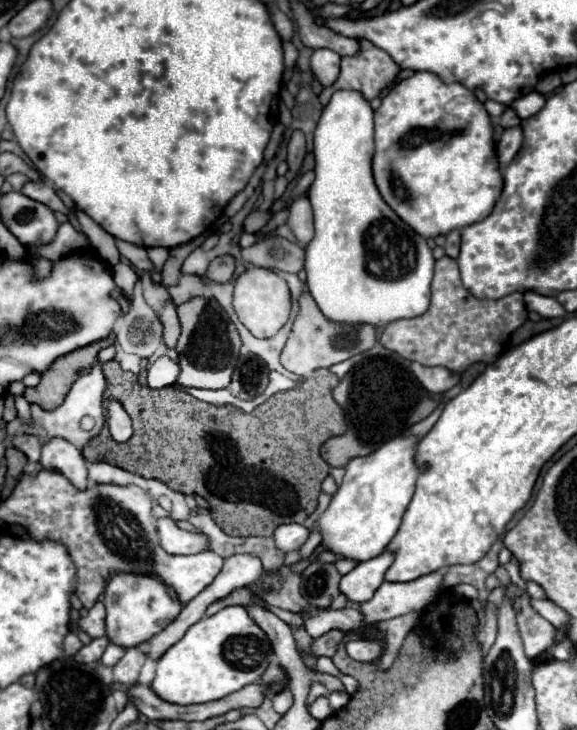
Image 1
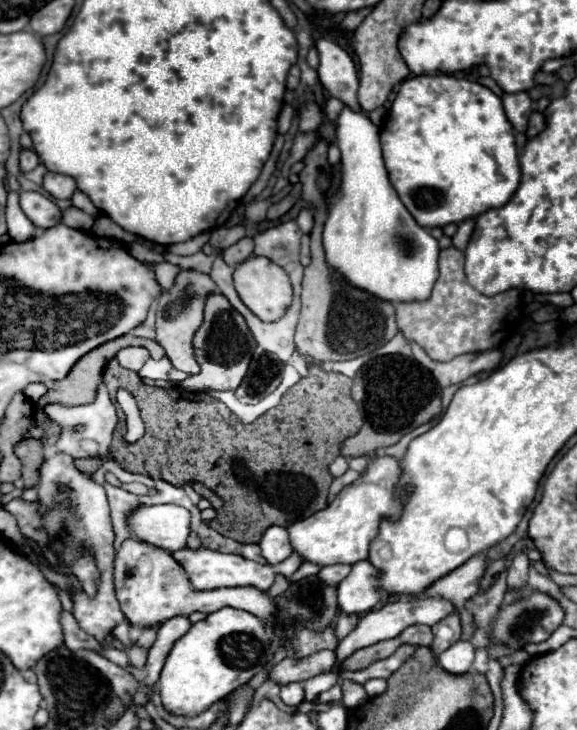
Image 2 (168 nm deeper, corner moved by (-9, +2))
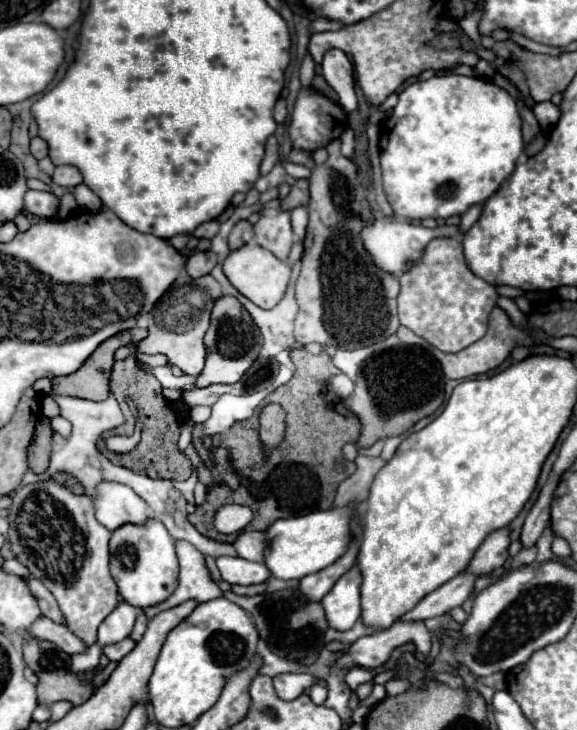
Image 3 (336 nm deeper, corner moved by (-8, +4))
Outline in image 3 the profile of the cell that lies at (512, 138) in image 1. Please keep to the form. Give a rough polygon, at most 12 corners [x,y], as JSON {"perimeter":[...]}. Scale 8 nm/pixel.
{"perimeter":[[551,101],[537,103],[533,113],[543,131],[561,119]]}

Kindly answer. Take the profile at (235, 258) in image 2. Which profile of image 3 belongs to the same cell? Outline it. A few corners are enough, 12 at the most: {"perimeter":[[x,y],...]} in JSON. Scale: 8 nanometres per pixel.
{"perimeter":[[247,219],[237,221],[229,247],[245,245],[253,237],[253,225]]}

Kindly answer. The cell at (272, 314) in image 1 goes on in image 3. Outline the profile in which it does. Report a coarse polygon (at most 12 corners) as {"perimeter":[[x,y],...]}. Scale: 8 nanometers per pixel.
{"perimeter":[[257,243],[227,255],[223,273],[259,307],[285,295],[291,267]]}

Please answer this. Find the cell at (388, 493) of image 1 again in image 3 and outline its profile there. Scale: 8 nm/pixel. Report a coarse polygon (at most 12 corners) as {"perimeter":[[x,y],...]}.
{"perimeter":[[353,507],[289,517],[265,529],[263,563],[303,579],[351,541]]}

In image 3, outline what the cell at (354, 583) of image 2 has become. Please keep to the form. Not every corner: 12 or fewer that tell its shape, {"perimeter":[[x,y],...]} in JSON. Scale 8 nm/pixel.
{"perimeter":[[349,569],[321,599],[327,623],[347,631],[361,615],[361,573]]}

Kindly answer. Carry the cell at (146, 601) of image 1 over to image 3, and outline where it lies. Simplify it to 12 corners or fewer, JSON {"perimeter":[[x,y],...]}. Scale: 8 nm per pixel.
{"perimeter":[[159,519],[111,533],[111,575],[135,607],[177,587],[175,543]]}

